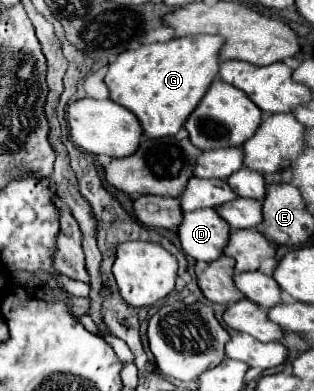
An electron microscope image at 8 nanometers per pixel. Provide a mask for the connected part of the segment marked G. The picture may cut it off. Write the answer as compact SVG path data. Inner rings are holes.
M191 35L191 37L171 39L165 43L141 45L139 49L125 51L107 69L105 85L109 87L109 93L111 93L109 99L123 105L131 113L135 113L135 117L139 119L139 123L143 127L143 133L149 139L175 135L183 127L183 123L187 121L191 111L197 107L197 103L205 95L211 81L217 77L217 71L219 71L217 53L221 49L221 43L223 43L223 39L217 35L215 37L213 35Z

